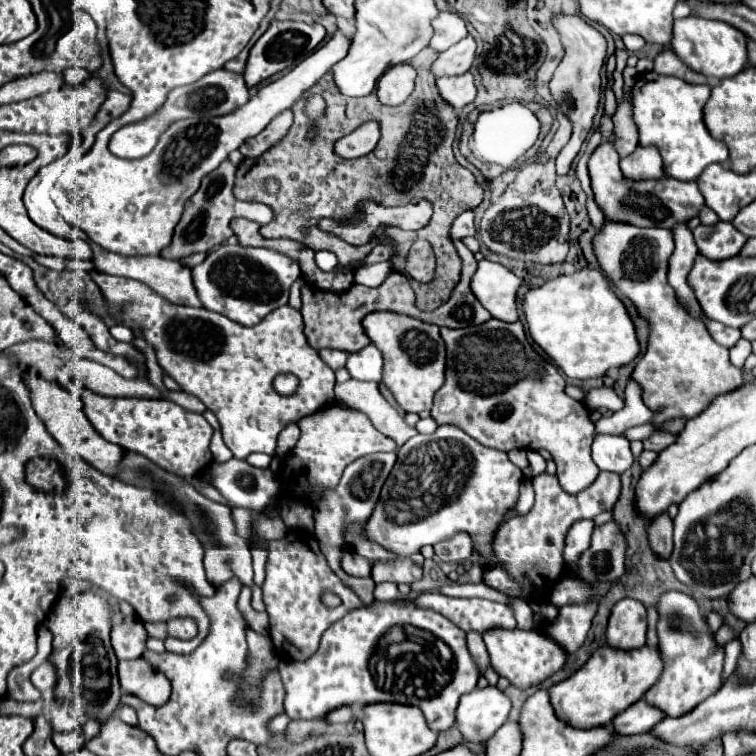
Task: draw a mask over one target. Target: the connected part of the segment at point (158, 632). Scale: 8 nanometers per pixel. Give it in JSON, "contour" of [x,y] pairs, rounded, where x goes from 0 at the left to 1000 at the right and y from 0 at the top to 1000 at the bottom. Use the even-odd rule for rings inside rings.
{"contour":[[[192,824],[192,832],[197,837],[197,843],[208,843],[208,845],[221,845],[224,837],[224,824]]]}

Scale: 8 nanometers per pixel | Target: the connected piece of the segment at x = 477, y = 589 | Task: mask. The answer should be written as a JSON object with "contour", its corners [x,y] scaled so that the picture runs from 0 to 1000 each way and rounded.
{"contour":[[[597,771],[597,774],[586,774],[586,776],[575,779],[575,782],[591,787],[591,790],[636,791],[672,799],[671,787],[644,776],[639,771],[634,771],[634,774],[610,774],[610,771]]]}

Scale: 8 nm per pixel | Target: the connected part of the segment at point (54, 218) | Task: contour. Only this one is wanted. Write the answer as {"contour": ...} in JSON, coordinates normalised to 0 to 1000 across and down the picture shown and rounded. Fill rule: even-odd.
{"contour":[[[52,229],[52,231],[34,246],[33,258],[30,258],[30,269],[33,269],[36,282],[38,282],[38,287],[44,290],[44,295],[52,298],[52,300],[60,303],[60,306],[75,311],[75,313],[83,313],[83,316],[97,316],[97,313],[102,313],[102,316],[110,316],[110,319],[120,321],[118,313],[115,313],[107,303],[91,298],[91,295],[75,282],[73,274],[67,276],[67,271],[62,269],[62,255],[60,255],[60,250],[57,250],[62,242],[54,239],[54,237],[57,237],[57,231]]]}

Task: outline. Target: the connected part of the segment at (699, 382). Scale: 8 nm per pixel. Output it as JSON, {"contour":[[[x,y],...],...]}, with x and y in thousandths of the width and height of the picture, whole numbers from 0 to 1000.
{"contour":[[[800,292],[800,303],[787,313],[787,337],[811,377],[829,390],[858,425],[858,456],[837,488],[837,501],[851,515],[851,533],[866,544],[861,560],[874,565],[888,554],[914,554],[925,549],[948,522],[970,517],[983,507],[983,496],[964,478],[964,462],[943,451],[935,433],[914,419],[893,398],[893,385],[882,374],[882,345],[890,335],[885,303],[835,300],[829,295]]]}

